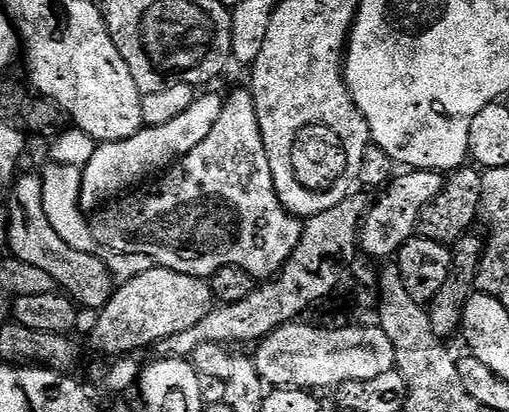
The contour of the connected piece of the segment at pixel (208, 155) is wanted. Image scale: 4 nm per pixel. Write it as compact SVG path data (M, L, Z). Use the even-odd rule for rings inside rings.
M248 88L237 89L224 98L221 114L209 135L155 183L155 186L139 195L125 195L102 206L94 214L96 217L90 218L92 233L99 247L107 253L147 255L156 266L204 279L210 279L218 269L226 265L241 267L257 279L271 279L293 253L287 227L269 223L269 213L277 204L273 203L274 177L266 159L260 125L257 123L255 100Z

